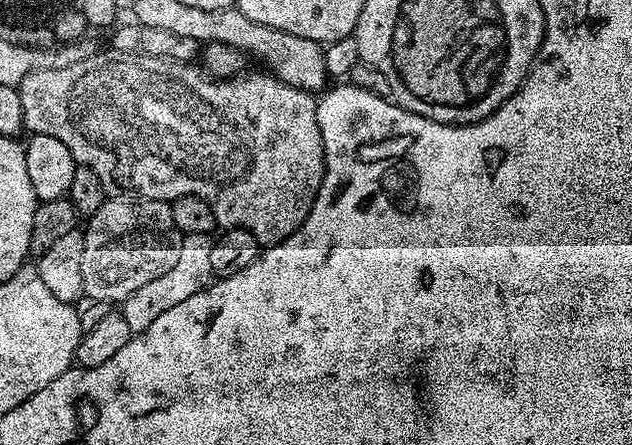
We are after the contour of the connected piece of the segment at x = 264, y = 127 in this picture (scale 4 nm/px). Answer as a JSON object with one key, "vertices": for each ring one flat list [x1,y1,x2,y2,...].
{"vertices":[[92,52,80,62,58,66,55,70,35,70,33,74,22,79,18,89,22,98,24,130,29,135,58,136,58,140,62,140,62,144,70,148,77,164,94,168,94,173,98,175,98,180,102,180,105,188,117,186,120,190,128,190,133,186,140,193,137,195,141,199,169,204,178,196,198,196,206,200,210,208,214,208,217,227,240,226,256,237,261,247,267,248,275,242,286,240,286,236,290,236,302,225,314,204,324,175,324,145,316,115,317,99,309,91,294,88,268,72,244,72,235,78,213,78,196,64,151,58,148,55,107,53]]}

